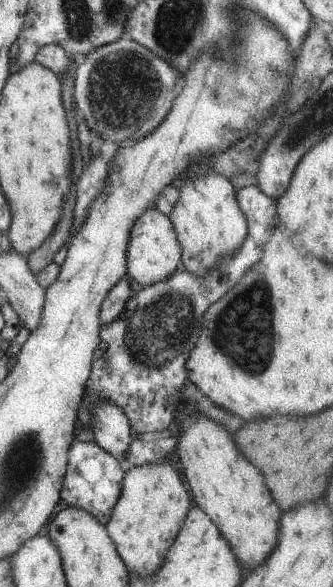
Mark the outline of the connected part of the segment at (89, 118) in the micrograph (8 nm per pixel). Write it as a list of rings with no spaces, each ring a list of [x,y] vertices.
[[[120,36],[107,45],[101,45],[91,50],[88,50],[84,54],[83,62],[77,65],[75,70],[76,76],[73,81],[72,97],[74,98],[75,108],[77,108],[76,118],[84,120],[87,128],[95,130],[98,132],[97,137],[101,137],[105,141],[105,146],[107,145],[123,145],[124,143],[134,143],[140,141],[147,133],[150,133],[162,120],[163,117],[168,113],[171,108],[172,100],[179,94],[182,89],[182,78],[180,77],[180,72],[175,70],[174,66],[171,66],[168,62],[164,62],[161,57],[155,56],[150,50],[147,50],[144,46],[139,43],[132,41],[125,36]]]

